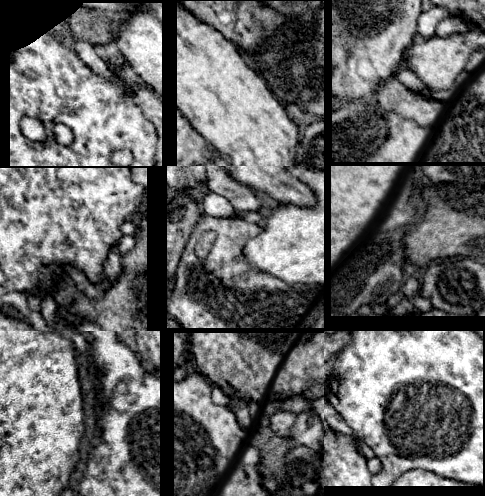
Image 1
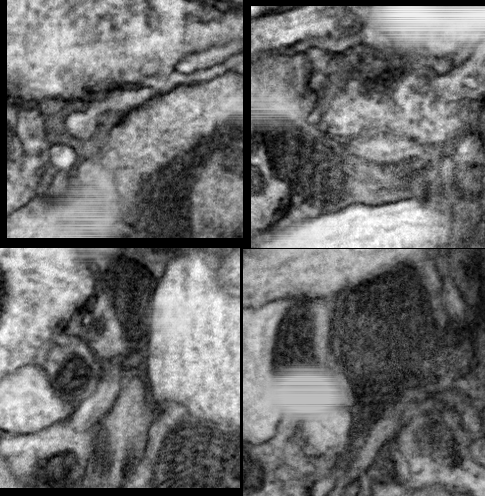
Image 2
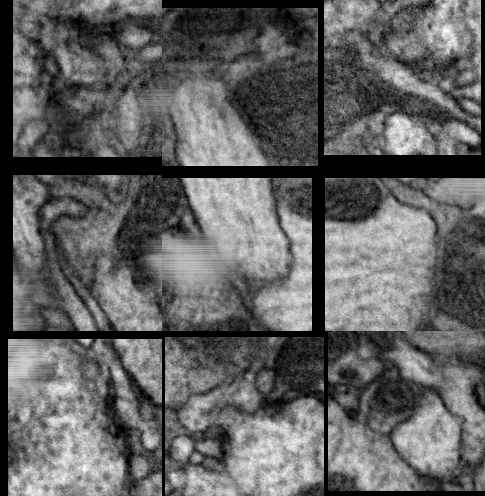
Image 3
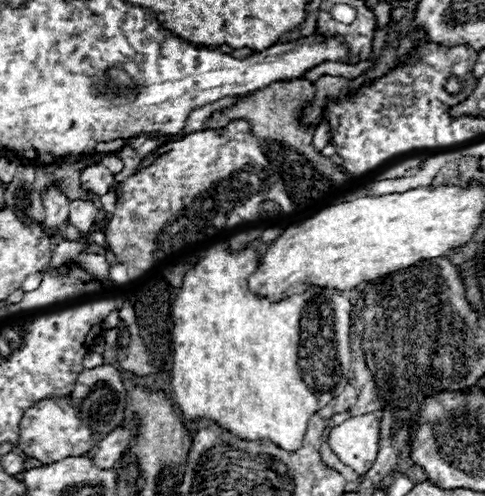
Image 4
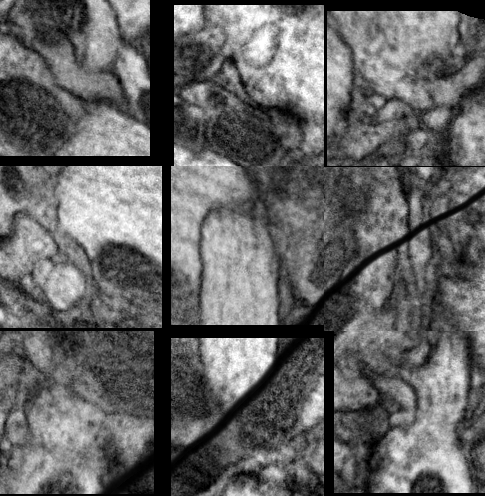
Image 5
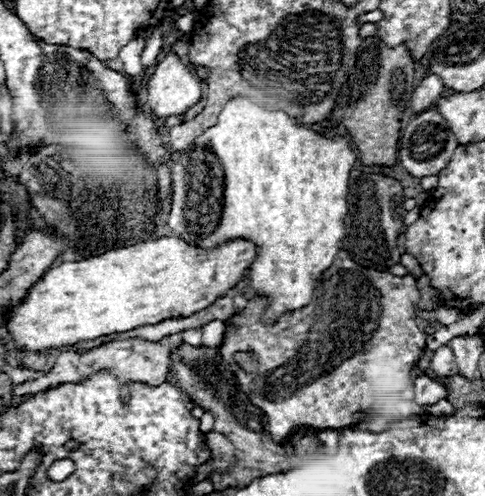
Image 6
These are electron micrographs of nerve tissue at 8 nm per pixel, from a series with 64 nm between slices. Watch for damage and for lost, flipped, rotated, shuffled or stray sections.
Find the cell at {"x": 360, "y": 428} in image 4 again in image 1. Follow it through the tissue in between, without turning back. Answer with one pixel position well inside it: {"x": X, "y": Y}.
{"x": 437, "y": 60}

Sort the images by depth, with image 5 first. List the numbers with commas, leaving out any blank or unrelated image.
5, 3, 2, 4, 6, 1

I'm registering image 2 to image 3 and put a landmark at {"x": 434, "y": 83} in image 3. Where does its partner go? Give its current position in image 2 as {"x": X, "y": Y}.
{"x": 376, "y": 459}

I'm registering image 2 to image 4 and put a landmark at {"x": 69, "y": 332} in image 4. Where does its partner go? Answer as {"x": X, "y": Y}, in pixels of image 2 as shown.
{"x": 47, "y": 313}

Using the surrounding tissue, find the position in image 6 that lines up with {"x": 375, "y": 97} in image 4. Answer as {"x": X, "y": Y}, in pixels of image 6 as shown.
{"x": 146, "y": 463}

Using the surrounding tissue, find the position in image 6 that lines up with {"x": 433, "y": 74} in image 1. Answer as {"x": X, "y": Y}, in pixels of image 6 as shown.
{"x": 179, "y": 90}

